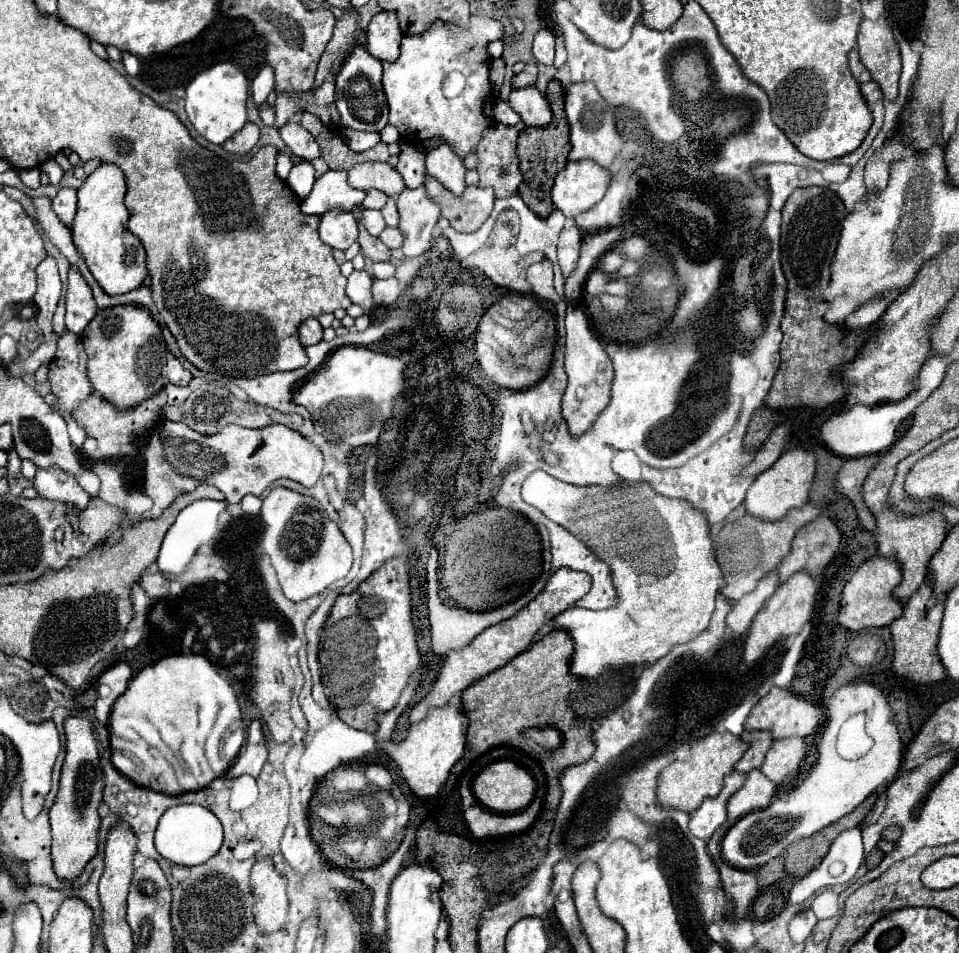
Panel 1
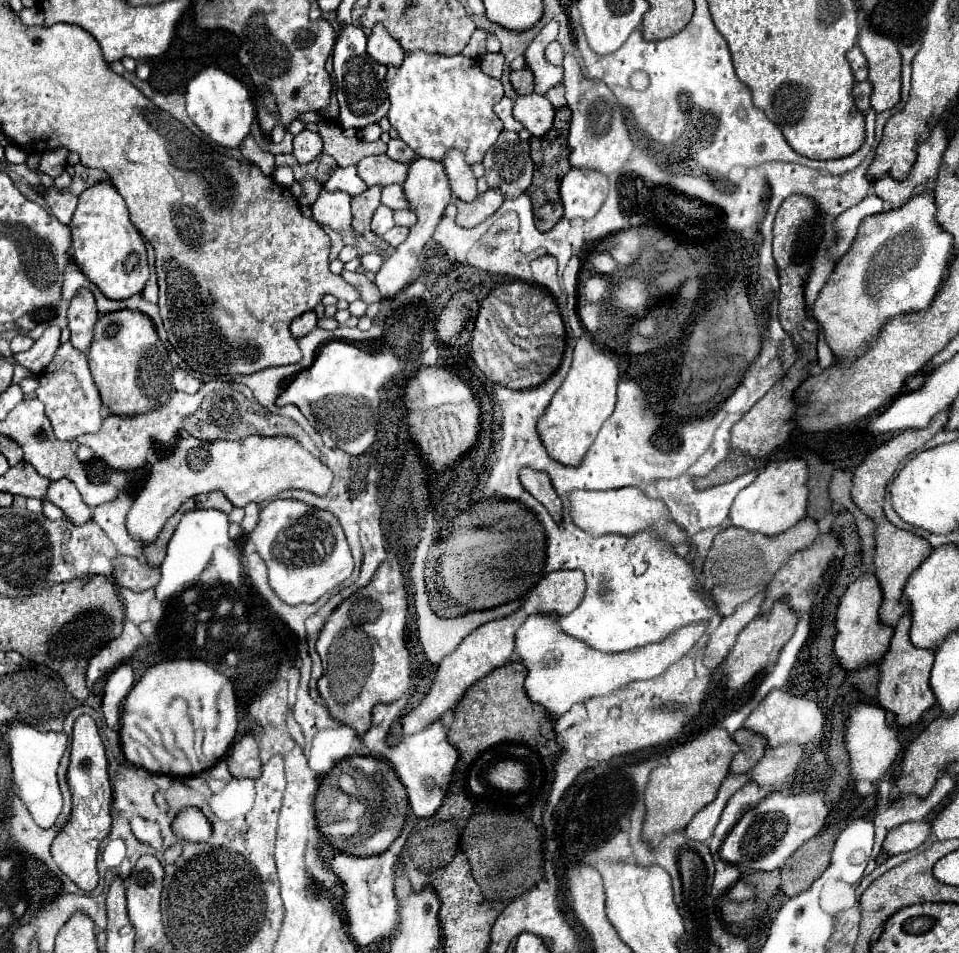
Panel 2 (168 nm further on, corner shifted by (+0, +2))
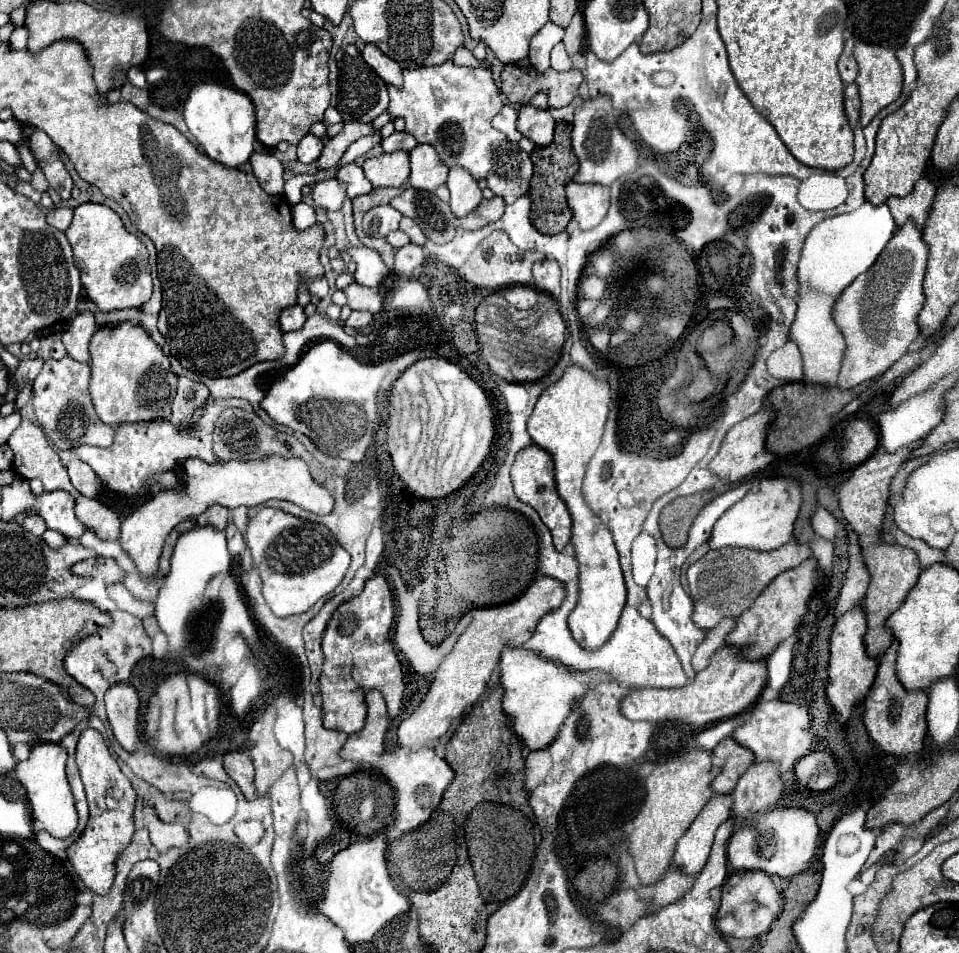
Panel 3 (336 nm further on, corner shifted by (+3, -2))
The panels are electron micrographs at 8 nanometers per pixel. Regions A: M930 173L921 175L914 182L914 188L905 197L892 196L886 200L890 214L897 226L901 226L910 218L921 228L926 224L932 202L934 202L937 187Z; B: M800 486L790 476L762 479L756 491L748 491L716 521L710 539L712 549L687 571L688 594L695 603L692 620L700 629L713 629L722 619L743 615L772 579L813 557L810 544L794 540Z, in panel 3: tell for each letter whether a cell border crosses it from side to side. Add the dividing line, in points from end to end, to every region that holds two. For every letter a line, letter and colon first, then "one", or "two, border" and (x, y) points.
A: one
B: two, border (793, 540), (770, 550), (731, 545), (712, 549)

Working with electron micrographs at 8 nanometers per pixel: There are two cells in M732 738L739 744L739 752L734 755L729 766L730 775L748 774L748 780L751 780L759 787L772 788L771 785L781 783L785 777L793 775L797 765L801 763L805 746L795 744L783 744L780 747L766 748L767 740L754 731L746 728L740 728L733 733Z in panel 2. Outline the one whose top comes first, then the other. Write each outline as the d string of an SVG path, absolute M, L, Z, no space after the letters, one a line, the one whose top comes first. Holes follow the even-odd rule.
M740 728L733 733L732 738L739 744L739 752L734 755L729 766L730 775L748 774L751 768L763 758L767 740L754 731Z
M783 744L780 747L766 748L763 758L748 772L748 780L759 787L772 788L785 777L793 775L801 763L805 746Z

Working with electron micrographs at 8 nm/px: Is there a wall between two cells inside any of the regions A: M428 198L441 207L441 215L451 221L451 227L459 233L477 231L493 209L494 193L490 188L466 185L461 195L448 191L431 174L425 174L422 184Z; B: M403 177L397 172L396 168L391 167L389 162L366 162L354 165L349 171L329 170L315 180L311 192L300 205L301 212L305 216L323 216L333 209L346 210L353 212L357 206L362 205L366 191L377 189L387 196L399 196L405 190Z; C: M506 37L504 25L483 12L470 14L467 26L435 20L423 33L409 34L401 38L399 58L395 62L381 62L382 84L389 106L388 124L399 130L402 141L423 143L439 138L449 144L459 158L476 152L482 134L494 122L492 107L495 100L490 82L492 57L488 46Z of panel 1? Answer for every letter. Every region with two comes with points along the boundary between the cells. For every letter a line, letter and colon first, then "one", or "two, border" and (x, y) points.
A: one
B: two, border (346, 171), (347, 182), (354, 188), (365, 191)
C: one

